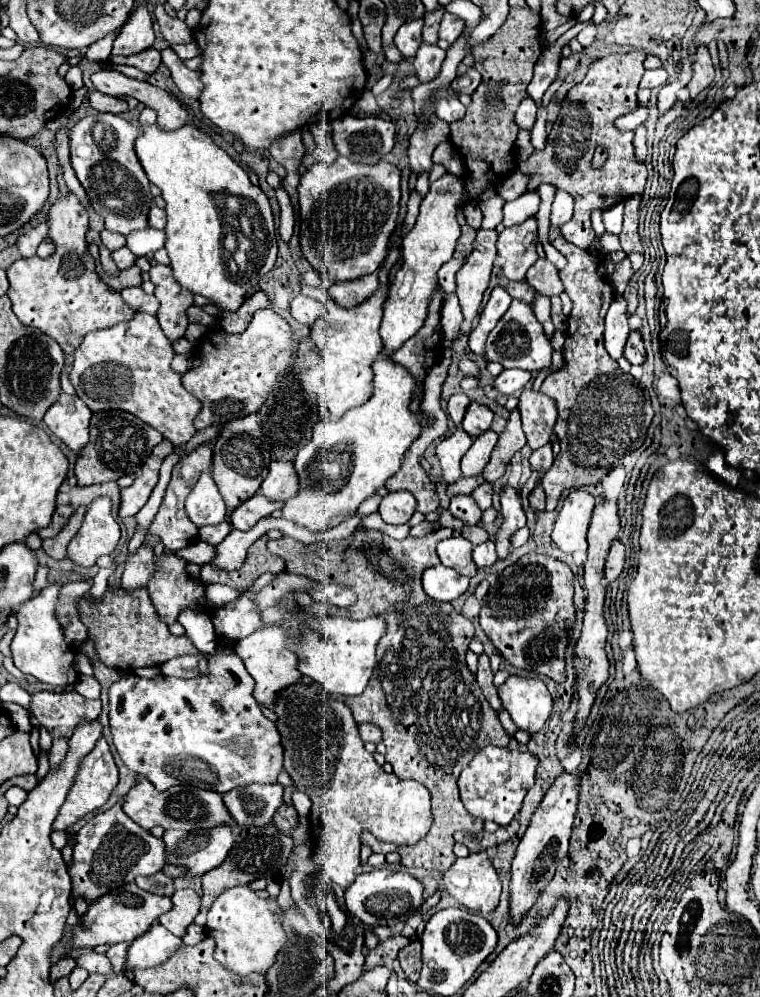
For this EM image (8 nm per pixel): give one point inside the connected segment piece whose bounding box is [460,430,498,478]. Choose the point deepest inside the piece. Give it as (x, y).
(474, 460)

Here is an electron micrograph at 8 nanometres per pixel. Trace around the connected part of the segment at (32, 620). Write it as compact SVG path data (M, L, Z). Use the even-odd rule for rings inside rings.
M52 584L52 586L44 588L36 598L30 598L30 602L26 602L26 606L20 606L20 610L16 612L20 626L16 630L16 636L10 644L10 648L12 648L14 664L22 674L34 676L36 680L50 684L50 686L66 688L66 686L76 682L78 674L72 666L74 664L74 652L66 644L64 634L62 634L62 626L58 624L58 620L54 616L58 590L60 590L60 586Z

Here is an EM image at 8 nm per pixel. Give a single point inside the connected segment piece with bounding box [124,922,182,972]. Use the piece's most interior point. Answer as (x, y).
(158, 944)

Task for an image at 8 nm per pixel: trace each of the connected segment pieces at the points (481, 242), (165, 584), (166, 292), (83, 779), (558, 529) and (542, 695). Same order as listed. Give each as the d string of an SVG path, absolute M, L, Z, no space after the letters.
M476 230L474 250L456 272L456 294L460 298L466 322L472 322L472 318L478 314L484 290L488 288L496 258L496 238L496 230Z
M162 554L160 558L154 560L154 576L148 582L148 592L152 598L152 606L158 612L158 618L164 624L174 624L178 620L178 614L184 610L196 610L196 612L206 612L206 610L218 610L222 606L210 606L206 602L206 586L202 582L196 582L188 576L186 572L188 562L178 558L176 554Z
M162 264L152 266L150 280L156 286L156 298L160 300L160 310L156 316L160 322L160 328L170 342L176 342L182 338L188 326L186 308L192 306L194 296L188 290L182 290L178 286L170 266L162 266Z
M102 736L96 742L94 750L90 754L86 754L86 758L82 758L78 772L76 772L76 778L74 778L74 784L70 786L70 790L66 794L66 802L62 804L62 810L58 812L58 816L54 820L54 830L66 830L72 824L76 824L82 816L86 816L88 812L104 806L110 798L110 792L116 788L116 784L118 784L118 768L114 764L110 748Z
M580 488L568 494L552 530L552 540L562 552L586 552L586 530L592 518L594 504L594 496Z
M510 676L498 688L498 694L512 722L530 734L538 732L552 712L552 696L548 694L542 680Z

